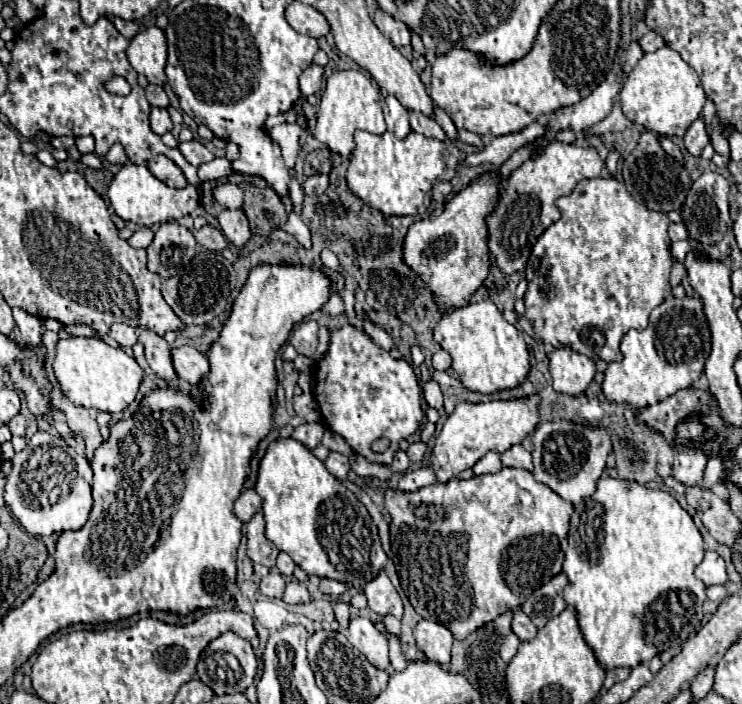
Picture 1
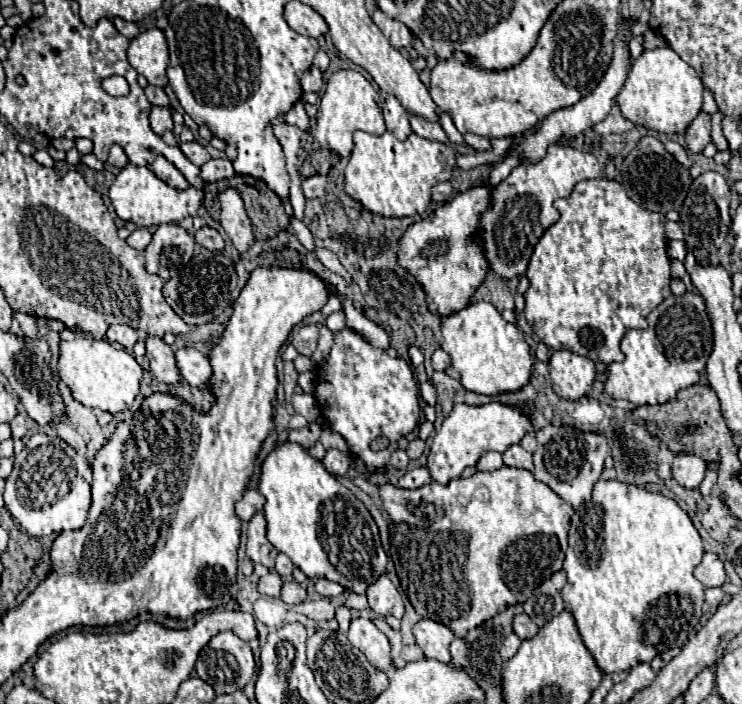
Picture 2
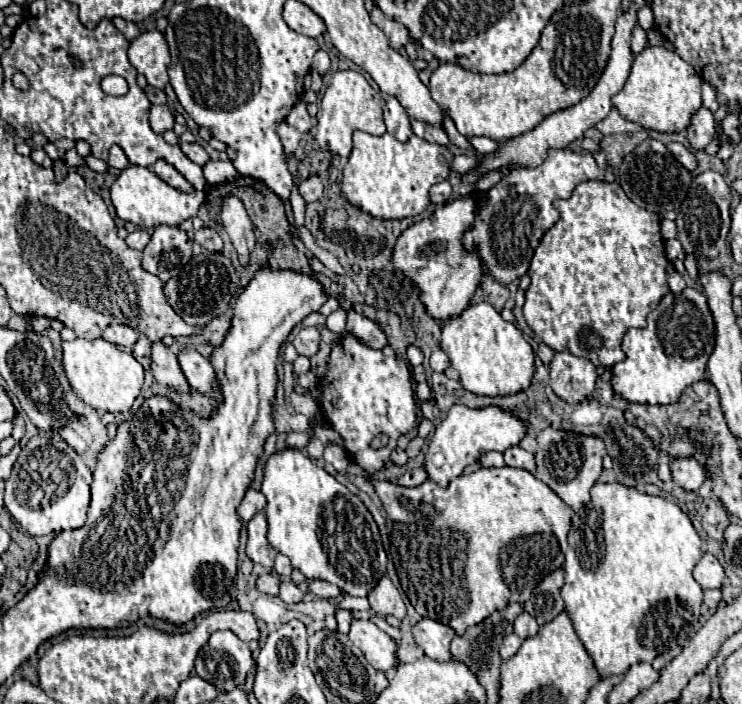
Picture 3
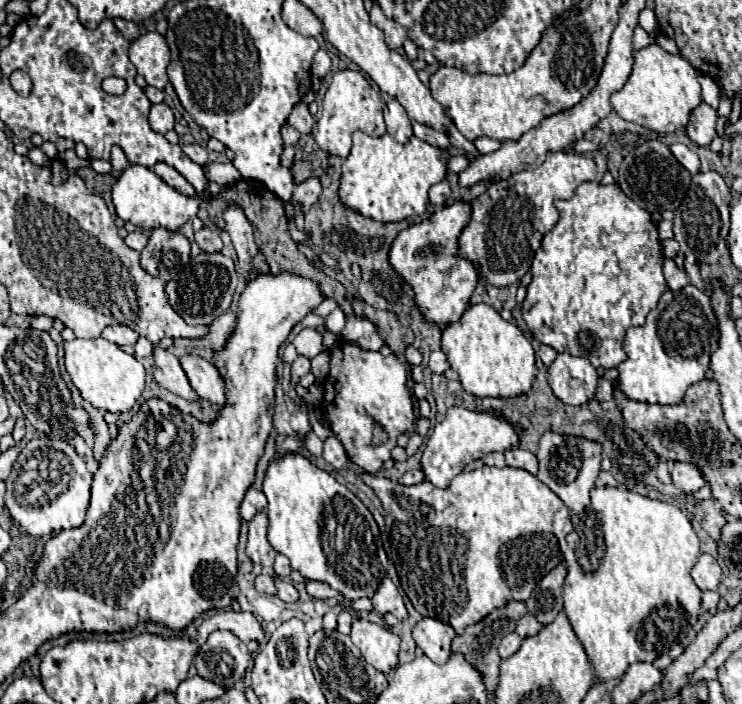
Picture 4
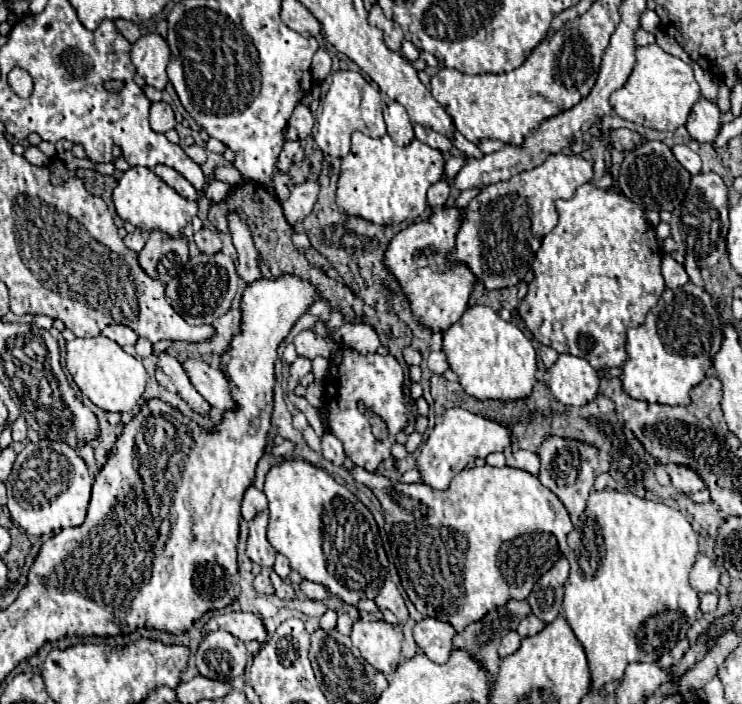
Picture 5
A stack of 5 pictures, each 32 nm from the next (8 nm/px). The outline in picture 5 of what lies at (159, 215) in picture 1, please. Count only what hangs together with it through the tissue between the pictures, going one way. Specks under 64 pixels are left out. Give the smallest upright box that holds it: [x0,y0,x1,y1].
[114,168,198,236]

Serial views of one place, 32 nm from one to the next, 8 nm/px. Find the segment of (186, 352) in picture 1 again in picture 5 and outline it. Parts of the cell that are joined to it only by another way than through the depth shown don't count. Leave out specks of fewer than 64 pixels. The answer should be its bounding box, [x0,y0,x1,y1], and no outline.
[182,358,234,412]

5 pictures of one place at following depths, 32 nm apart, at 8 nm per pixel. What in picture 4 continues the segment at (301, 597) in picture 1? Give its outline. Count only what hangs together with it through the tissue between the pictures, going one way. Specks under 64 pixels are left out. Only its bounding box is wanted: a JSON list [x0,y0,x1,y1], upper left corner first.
[276,580,300,602]

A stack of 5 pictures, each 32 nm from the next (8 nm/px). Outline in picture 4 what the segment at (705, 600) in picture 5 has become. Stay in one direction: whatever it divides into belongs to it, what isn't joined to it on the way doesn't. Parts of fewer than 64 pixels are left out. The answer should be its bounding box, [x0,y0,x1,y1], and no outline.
[702,590,720,612]

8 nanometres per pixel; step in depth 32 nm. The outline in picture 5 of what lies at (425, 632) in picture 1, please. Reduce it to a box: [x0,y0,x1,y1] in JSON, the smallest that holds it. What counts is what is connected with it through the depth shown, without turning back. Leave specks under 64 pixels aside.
[414,618,454,664]

